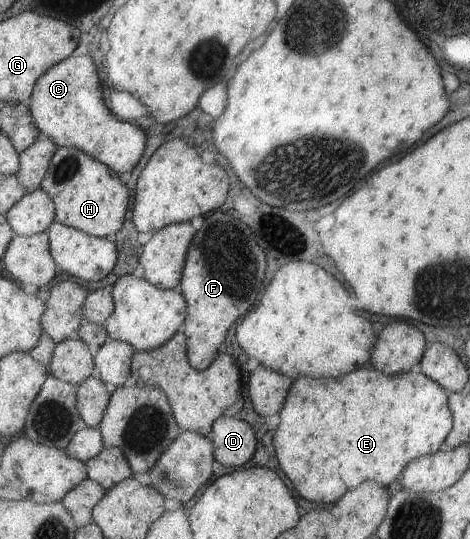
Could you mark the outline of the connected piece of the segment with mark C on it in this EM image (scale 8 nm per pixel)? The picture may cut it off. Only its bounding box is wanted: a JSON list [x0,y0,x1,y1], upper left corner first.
[25,53,146,176]

